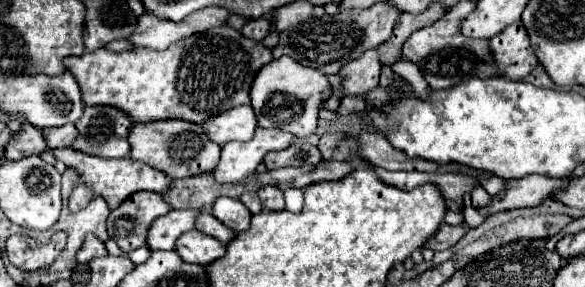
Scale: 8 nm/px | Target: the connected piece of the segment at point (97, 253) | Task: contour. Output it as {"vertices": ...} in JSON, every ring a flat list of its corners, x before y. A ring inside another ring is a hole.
{"vertices":[[87,235,83,247,77,253,77,261,85,263,85,261,93,261,93,257,103,257,103,255,107,255,103,241,99,241,95,235]]}

